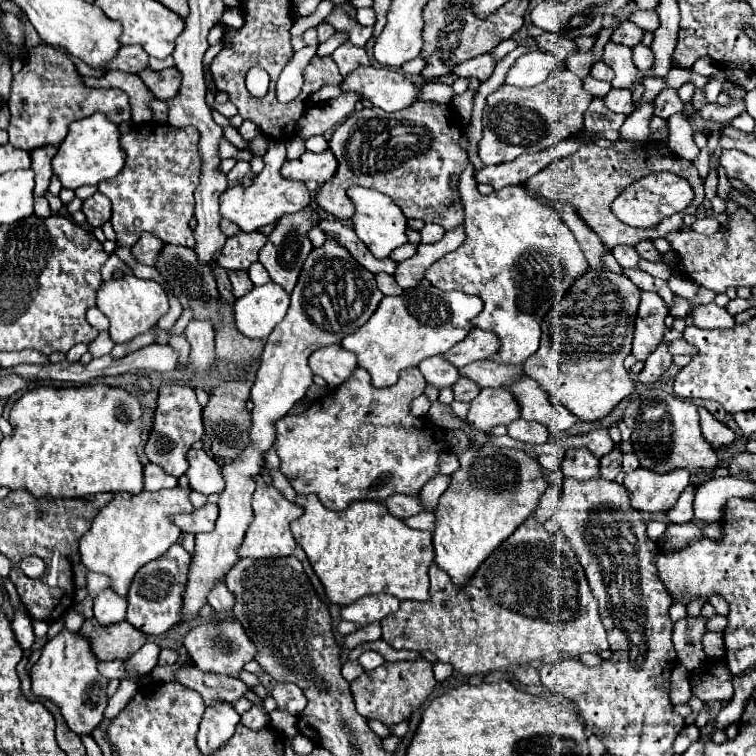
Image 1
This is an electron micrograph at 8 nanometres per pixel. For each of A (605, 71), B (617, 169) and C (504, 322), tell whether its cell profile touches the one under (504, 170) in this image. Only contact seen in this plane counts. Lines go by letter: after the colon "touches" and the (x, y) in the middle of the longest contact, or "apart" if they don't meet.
A: apart
B: touches (552, 161)
C: touches (508, 185)

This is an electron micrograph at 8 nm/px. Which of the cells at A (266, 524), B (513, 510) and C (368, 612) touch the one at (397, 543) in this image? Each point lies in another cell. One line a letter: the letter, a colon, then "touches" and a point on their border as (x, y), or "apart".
A: touches (294, 520)
B: touches (432, 546)
C: touches (373, 594)

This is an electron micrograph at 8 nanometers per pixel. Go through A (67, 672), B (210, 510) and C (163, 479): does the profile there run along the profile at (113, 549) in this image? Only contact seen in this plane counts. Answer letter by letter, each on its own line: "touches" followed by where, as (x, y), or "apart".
A: apart
B: touches (178, 513)
C: touches (160, 488)

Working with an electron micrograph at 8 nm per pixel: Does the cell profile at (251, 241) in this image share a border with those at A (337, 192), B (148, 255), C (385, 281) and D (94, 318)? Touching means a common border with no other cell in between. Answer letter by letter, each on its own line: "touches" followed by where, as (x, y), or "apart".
A: apart
B: apart
C: apart
D: apart

